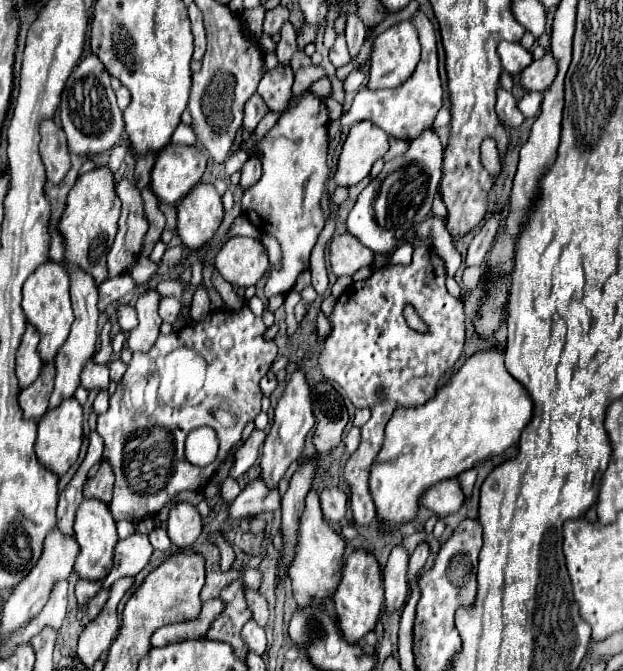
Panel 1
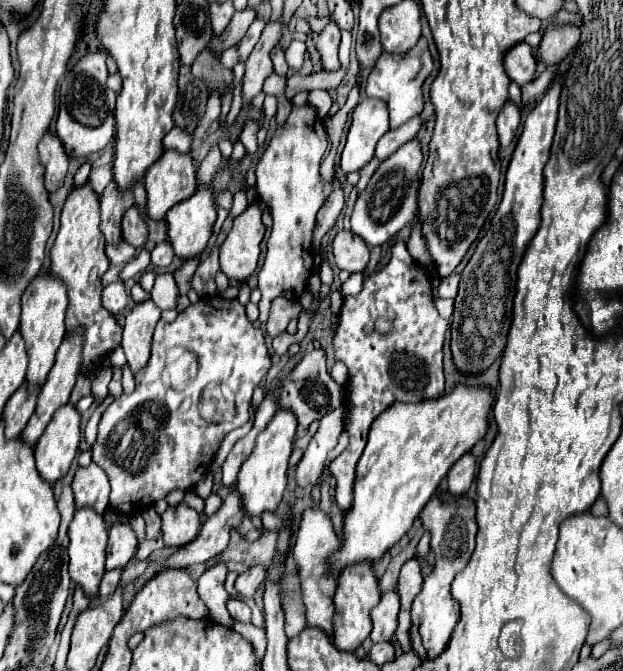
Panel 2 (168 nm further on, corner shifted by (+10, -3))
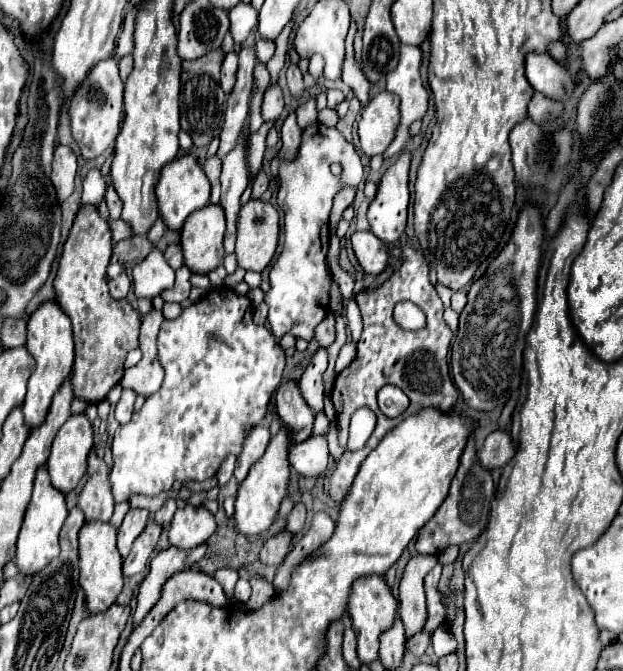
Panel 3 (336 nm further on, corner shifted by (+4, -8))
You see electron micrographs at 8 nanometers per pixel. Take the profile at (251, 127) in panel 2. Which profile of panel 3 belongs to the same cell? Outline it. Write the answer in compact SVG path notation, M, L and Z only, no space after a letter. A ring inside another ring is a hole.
M279 83L269 85L265 91L265 99L263 99L263 119L265 121L275 121L283 111L283 93Z

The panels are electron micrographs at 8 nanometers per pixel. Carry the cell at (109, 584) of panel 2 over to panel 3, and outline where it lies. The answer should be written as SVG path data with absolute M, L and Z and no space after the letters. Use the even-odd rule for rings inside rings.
M153 517L149 519L145 531L135 539L135 545L129 553L129 557L123 561L123 571L125 577L131 577L147 567L147 559L151 559L151 553L155 551L155 545L163 533L163 525L159 525Z

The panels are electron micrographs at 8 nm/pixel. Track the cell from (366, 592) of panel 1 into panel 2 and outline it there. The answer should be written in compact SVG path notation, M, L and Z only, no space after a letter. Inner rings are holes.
M357 562L351 566L345 566L337 578L339 586L337 586L337 594L333 598L335 604L335 616L333 616L333 644L337 650L347 650L353 652L371 632L371 618L369 612L373 606L377 606L381 592L379 592L379 584L377 578L373 574L371 562Z

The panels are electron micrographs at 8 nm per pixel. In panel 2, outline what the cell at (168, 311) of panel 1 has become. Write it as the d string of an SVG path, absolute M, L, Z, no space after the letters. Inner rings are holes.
M159 274L151 290L151 300L159 310L173 310L177 306L177 284L173 274Z

